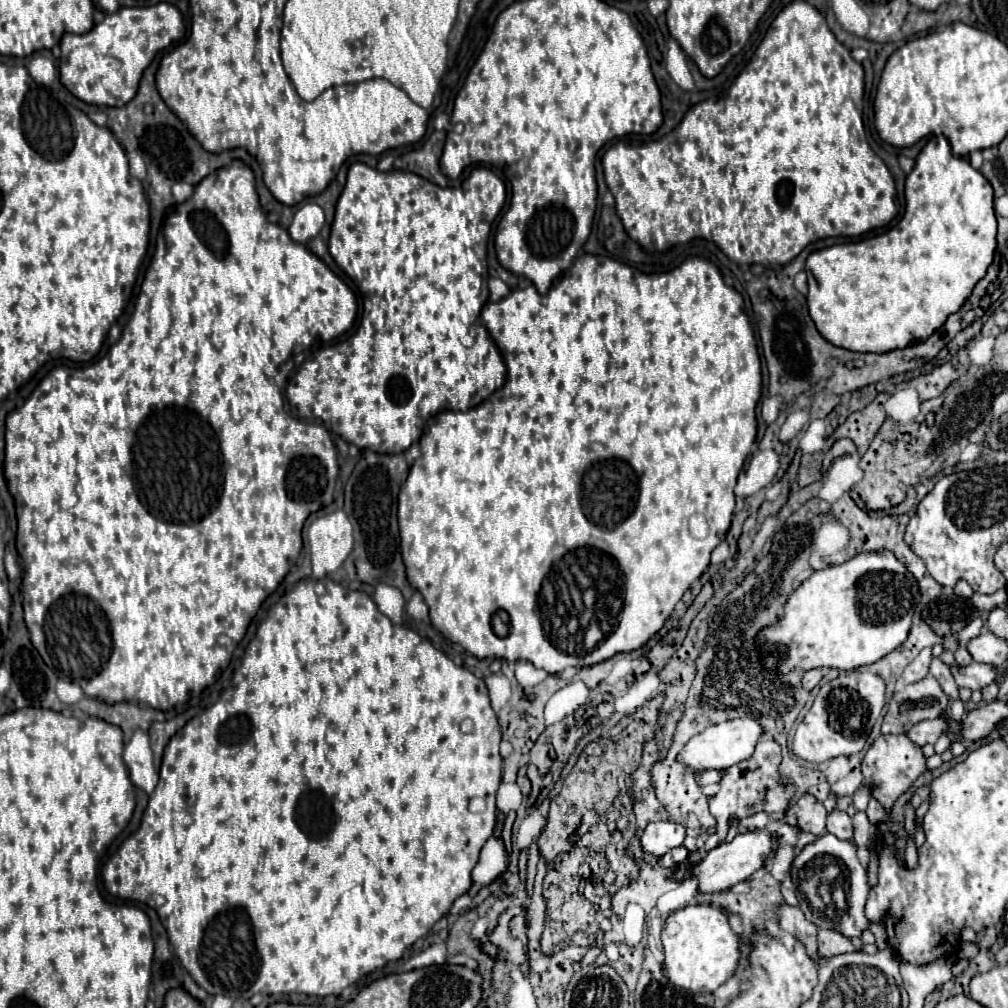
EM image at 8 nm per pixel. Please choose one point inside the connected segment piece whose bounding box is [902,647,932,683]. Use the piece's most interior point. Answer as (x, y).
(918, 669)

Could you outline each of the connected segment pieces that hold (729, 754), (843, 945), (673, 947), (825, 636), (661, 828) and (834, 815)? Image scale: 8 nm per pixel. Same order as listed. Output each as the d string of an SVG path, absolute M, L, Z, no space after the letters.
M734 719L726 723L718 723L708 727L706 731L694 735L678 753L678 761L688 765L694 771L706 771L706 769L726 769L732 767L744 759L750 759L754 753L754 747L762 735L762 727L754 719Z
M820 929L818 931L818 951L820 951L820 957L834 957L840 953L852 953L854 945L850 939L846 939L846 935L838 931Z
M688 905L666 919L662 929L664 975L676 987L690 993L712 993L736 971L740 949L724 913L712 905Z
M890 551L858 553L850 561L844 561L840 565L830 565L822 571L814 571L790 595L782 619L778 619L778 623L770 627L764 627L762 635L758 635L758 649L762 651L762 667L770 671L788 673L792 669L806 671L814 667L852 671L862 665L870 665L906 641L910 633L912 613L918 601L920 601L920 589L914 575L910 575L910 571Z
M656 821L656 823L648 823L644 833L642 833L642 849L644 853L662 857L666 851L680 847L684 843L684 827L674 823L674 821Z
M832 809L828 813L828 831L834 833L838 839L846 839L846 841L853 841L852 818L844 811Z

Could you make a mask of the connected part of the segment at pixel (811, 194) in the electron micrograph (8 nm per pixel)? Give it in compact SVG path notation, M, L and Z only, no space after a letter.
M806 1L788 3L778 17L768 27L762 43L752 55L752 61L742 69L742 73L730 85L726 97L720 101L700 101L686 111L682 121L664 137L656 141L646 141L642 145L626 145L614 143L602 155L604 177L608 189L616 199L616 213L624 223L626 233L638 241L646 251L664 251L670 245L686 243L694 237L706 237L714 241L732 261L744 265L760 263L760 265L786 265L790 263L806 245L824 239L824 237L858 237L872 229L888 225L899 213L895 180L892 173L884 165L884 161L870 149L862 119L862 101L864 95L864 69L858 61L852 59L850 49L846 49L834 33L828 29L826 19L820 11Z

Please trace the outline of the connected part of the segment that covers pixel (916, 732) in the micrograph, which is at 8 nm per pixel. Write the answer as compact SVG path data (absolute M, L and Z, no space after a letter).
M932 719L932 721L922 721L916 723L906 737L916 743L916 745L926 745L926 743L936 743L936 739L946 731L946 721L944 719Z

